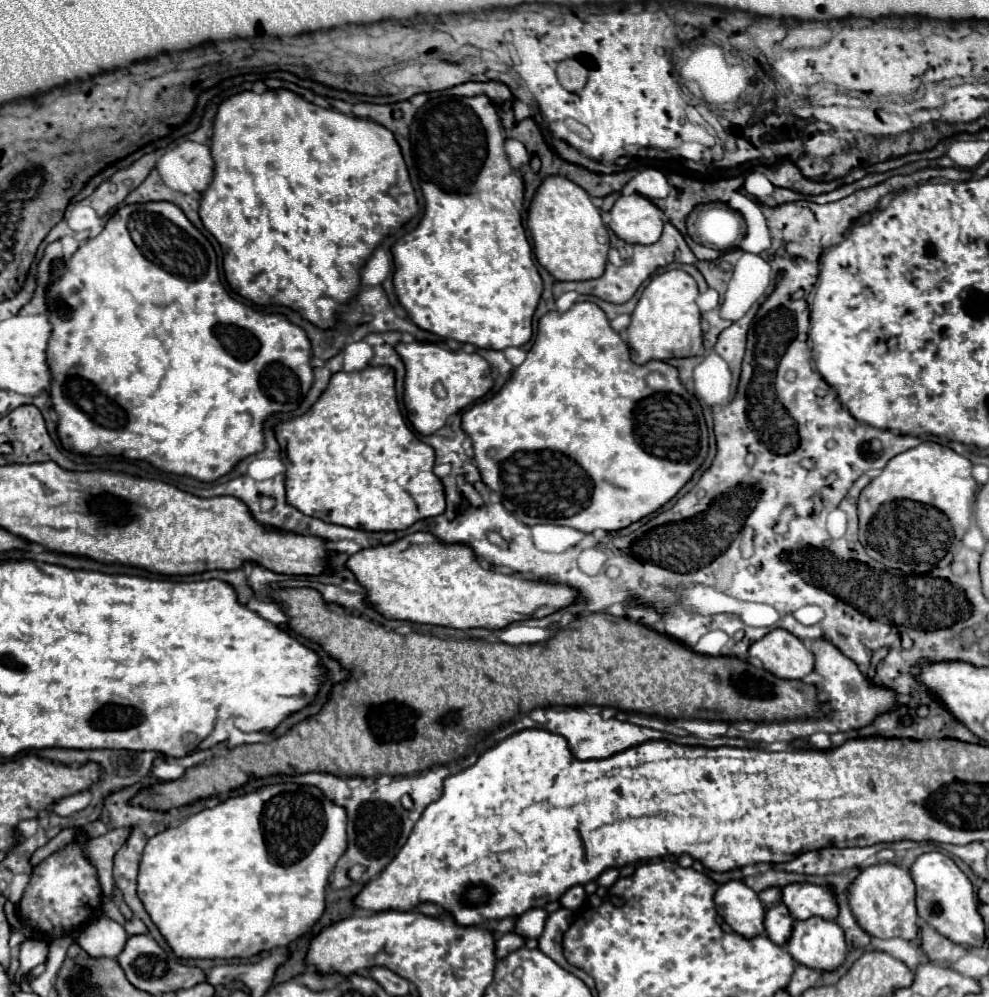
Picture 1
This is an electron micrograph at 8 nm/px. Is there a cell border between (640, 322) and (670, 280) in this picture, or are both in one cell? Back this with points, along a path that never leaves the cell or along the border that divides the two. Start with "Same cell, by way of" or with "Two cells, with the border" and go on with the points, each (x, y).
Same cell, by way of (651, 316), (657, 304), (666, 300)

